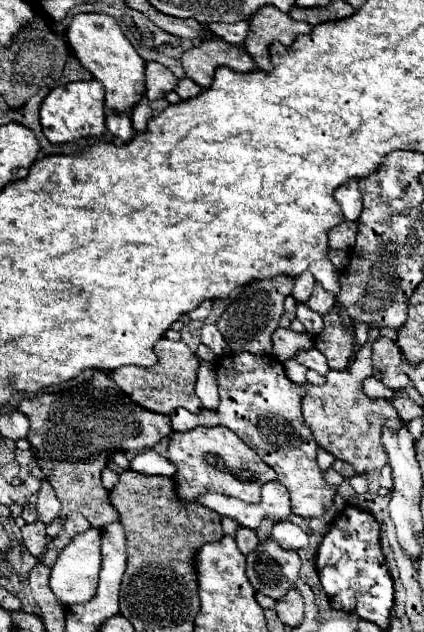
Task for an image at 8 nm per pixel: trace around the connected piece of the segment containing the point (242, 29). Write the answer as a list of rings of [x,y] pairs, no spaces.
[[[249,20],[233,22],[233,24],[209,24],[207,26],[217,38],[223,38],[229,44],[241,44],[249,32]]]

